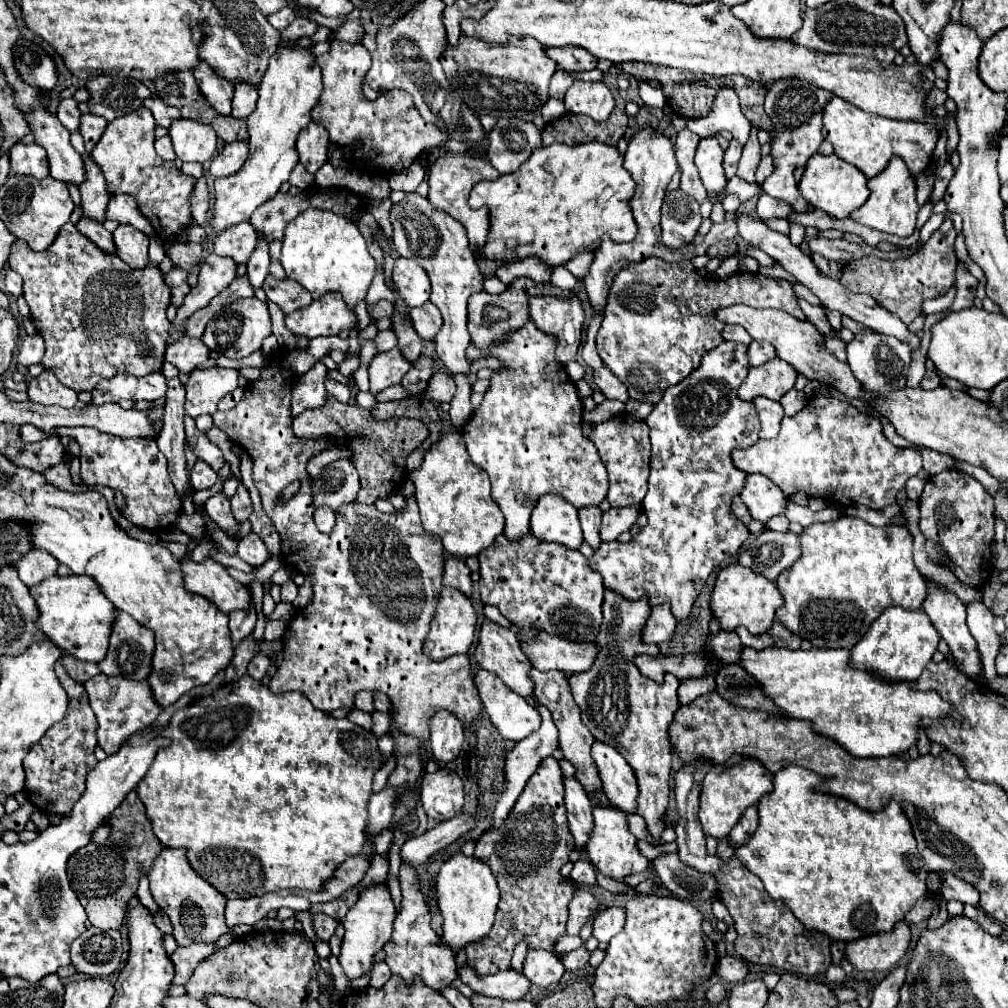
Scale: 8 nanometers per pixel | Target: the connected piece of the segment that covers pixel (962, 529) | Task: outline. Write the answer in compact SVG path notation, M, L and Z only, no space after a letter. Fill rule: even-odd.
M956 469L928 477L920 497L920 531L926 537L932 563L948 567L958 581L974 589L986 583L992 573L990 543L994 537L994 499L980 481ZM944 555L948 561L942 559Z

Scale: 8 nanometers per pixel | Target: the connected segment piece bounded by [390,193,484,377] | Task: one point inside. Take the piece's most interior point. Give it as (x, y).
(438, 242)

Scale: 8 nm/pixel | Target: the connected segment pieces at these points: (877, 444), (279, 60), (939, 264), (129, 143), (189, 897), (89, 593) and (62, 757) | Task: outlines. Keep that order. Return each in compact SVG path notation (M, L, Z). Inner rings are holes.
M814 399L814 403L806 405L798 415L794 415L794 417L784 417L784 419L782 419L780 433L778 433L776 439L758 441L758 443L754 443L754 445L748 447L748 449L732 451L732 459L734 459L734 465L736 465L740 471L768 475L768 479L774 481L774 483L782 489L782 493L784 493L786 497L790 497L790 495L794 495L794 493L798 493L798 491L804 491L804 493L810 495L810 497L822 497L822 499L826 499L828 503L838 505L838 507L850 507L850 505L862 503L862 505L866 505L866 507L870 507L870 509L876 509L876 511L878 511L878 509L884 509L886 505L896 503L896 493L898 493L902 487L905 487L906 481L908 481L910 477L914 477L914 475L922 469L922 455L920 455L920 451L918 451L918 449L912 449L912 447L896 447L896 445L892 445L892 443L886 439L886 435L882 433L882 423L880 423L878 419L860 413L858 409L850 407L848 403L826 403L826 399Z
M280 45L278 51L274 53L274 57L270 59L266 75L262 77L262 81L258 85L256 109L246 119L248 121L248 133L250 133L250 157L238 173L228 175L228 177L218 177L214 181L214 189L216 189L214 209L212 209L212 233L214 235L220 235L224 229L228 229L232 225L248 221L250 215L256 211L256 207L270 201L270 197L274 197L278 193L280 185L284 181L288 181L290 171L298 163L298 153L296 153L298 131L310 123L310 111L318 103L320 93L322 93L322 75L320 75L320 67L314 61L314 57L310 55L310 51L302 49L302 47L292 49L288 45L286 47Z
M946 219L914 257L888 261L888 259L868 255L850 261L842 269L840 283L852 293L872 295L884 309L896 313L900 319L904 319L904 323L910 325L920 315L920 305L924 299L942 297L954 285L954 271L958 263L954 253L954 239L956 239L956 231L952 227L952 221Z
M140 107L138 111L114 119L108 123L102 139L90 153L94 163L102 169L108 191L112 193L130 193L136 197L138 207L146 219L152 221L152 227L156 233L168 241L180 233L180 229L186 229L190 223L190 193L194 189L196 179L184 175L174 161L164 161L154 151L154 117L146 107Z
M164 849L158 859L154 861L154 867L148 875L150 879L150 893L160 909L166 911L172 923L172 937L180 947L188 947L192 943L214 943L224 933L228 933L224 907L226 897L220 891L214 891L210 883L206 883L196 871L192 871L186 851L182 849Z
M54 575L54 577L44 579L42 583L30 587L30 593L38 607L36 627L40 631L44 631L44 635L54 645L68 651L70 655L74 655L80 661L100 663L106 657L108 639L112 633L110 625L114 623L116 607L106 599L106 595L100 591L100 587L90 577Z
M58 663L58 679L69 698L68 713L58 725L46 731L46 735L32 747L32 753L28 753L24 759L24 771L26 771L24 793L30 799L30 803L44 815L48 815L48 809L58 815L68 815L74 803L82 797L88 771L98 763L94 757L94 747L96 747L94 713L88 705L88 695L82 685L78 685L74 679L66 675L60 663Z

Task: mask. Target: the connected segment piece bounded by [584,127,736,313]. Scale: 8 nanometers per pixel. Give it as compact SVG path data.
M646 127L642 131L638 131L634 135L634 139L628 143L628 151L624 155L624 167L626 171L632 175L634 183L636 183L636 191L634 197L630 197L630 209L634 213L636 225L638 225L638 233L630 243L610 243L610 237L602 237L602 245L598 245L598 249L594 251L594 259L590 265L588 275L584 277L584 293L594 309L594 313L602 313L608 301L608 291L612 287L612 279L614 275L622 269L628 267L630 263L638 263L642 259L648 257L660 257L664 261L682 261L682 259L694 259L698 255L704 255L706 249L718 241L724 239L734 239L736 237L736 223L734 219L728 219L720 225L712 225L710 233L704 237L704 241L700 245L690 245L690 247L680 247L680 249L670 249L662 243L660 239L660 207L662 207L662 197L664 191L672 179L672 175L678 169L676 157L674 157L674 145L664 137L654 133L652 127Z

